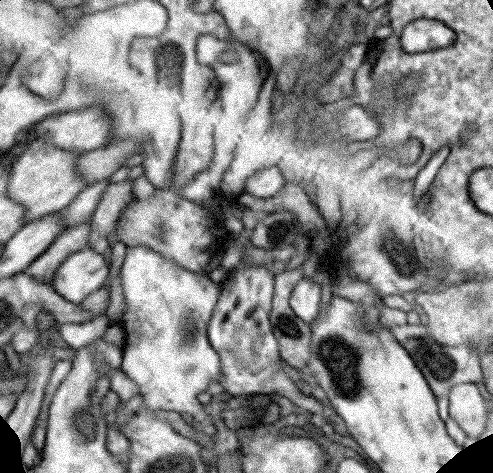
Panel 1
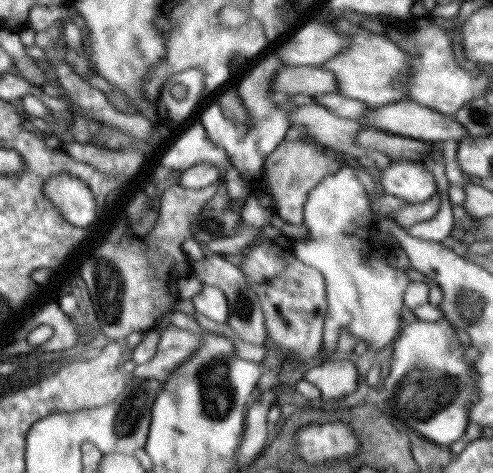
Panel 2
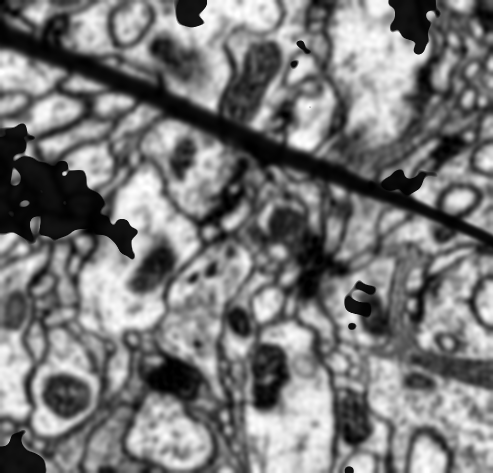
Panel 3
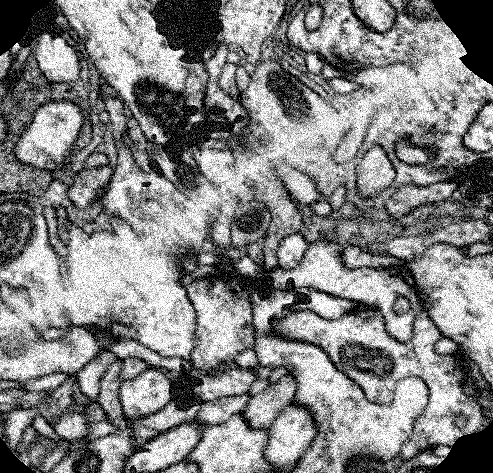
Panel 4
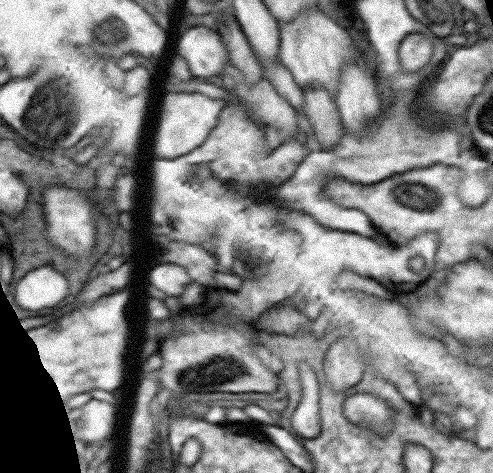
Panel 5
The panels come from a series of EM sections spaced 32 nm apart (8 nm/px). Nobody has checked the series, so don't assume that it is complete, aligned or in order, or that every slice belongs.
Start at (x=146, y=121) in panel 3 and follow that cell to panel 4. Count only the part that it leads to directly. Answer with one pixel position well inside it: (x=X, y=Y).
(x=232, y=380)

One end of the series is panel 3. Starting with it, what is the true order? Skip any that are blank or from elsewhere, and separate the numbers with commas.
3, 1, 4, 5, 2

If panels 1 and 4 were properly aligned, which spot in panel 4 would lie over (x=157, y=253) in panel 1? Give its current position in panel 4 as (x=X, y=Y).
(x=192, y=328)

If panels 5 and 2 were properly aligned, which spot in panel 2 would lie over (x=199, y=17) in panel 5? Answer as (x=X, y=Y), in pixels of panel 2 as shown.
(x=444, y=176)

